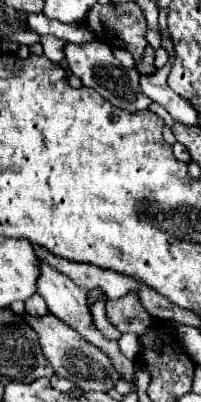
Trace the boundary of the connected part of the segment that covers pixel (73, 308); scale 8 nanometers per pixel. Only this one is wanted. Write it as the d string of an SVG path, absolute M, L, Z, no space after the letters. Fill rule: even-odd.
M40 262L40 278L36 280L36 292L46 300L48 310L50 310L52 314L56 314L56 316L58 316L60 320L64 320L68 326L72 326L72 328L74 328L82 338L86 338L90 344L94 344L94 346L98 346L100 350L104 350L104 352L108 354L108 358L112 360L114 368L122 374L122 378L134 382L134 364L120 352L118 342L108 340L102 332L96 330L96 326L94 326L94 322L92 322L92 316L90 316L90 310L88 310L88 306L86 306L86 290L80 290L80 286L76 286L66 274L60 274L58 270L52 270L52 266Z

